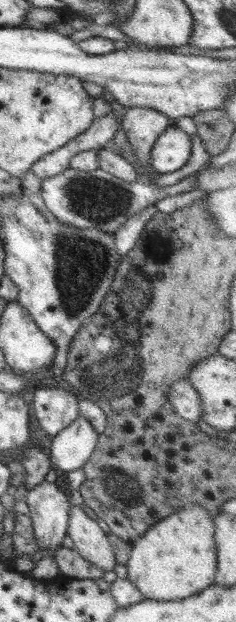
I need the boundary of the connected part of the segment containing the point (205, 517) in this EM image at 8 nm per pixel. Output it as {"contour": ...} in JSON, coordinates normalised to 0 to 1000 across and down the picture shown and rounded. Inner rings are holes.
{"contour":[[[792,810],[737,817],[712,830],[669,836],[597,863],[564,870],[547,900],[534,905],[542,932],[593,947],[627,965],[742,966],[763,965],[907,937],[919,915],[919,891],[907,863],[907,828],[852,810]]]}

